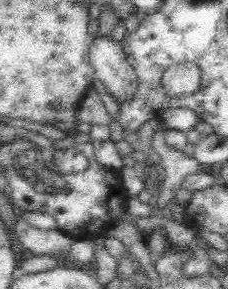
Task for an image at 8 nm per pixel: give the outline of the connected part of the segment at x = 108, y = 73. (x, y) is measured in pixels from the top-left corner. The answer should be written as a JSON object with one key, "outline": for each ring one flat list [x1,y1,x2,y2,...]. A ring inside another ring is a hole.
{"outline":[[98,32,95,38,91,38,88,52,96,79,103,82,118,103,129,101,137,93,139,83,121,43]]}

